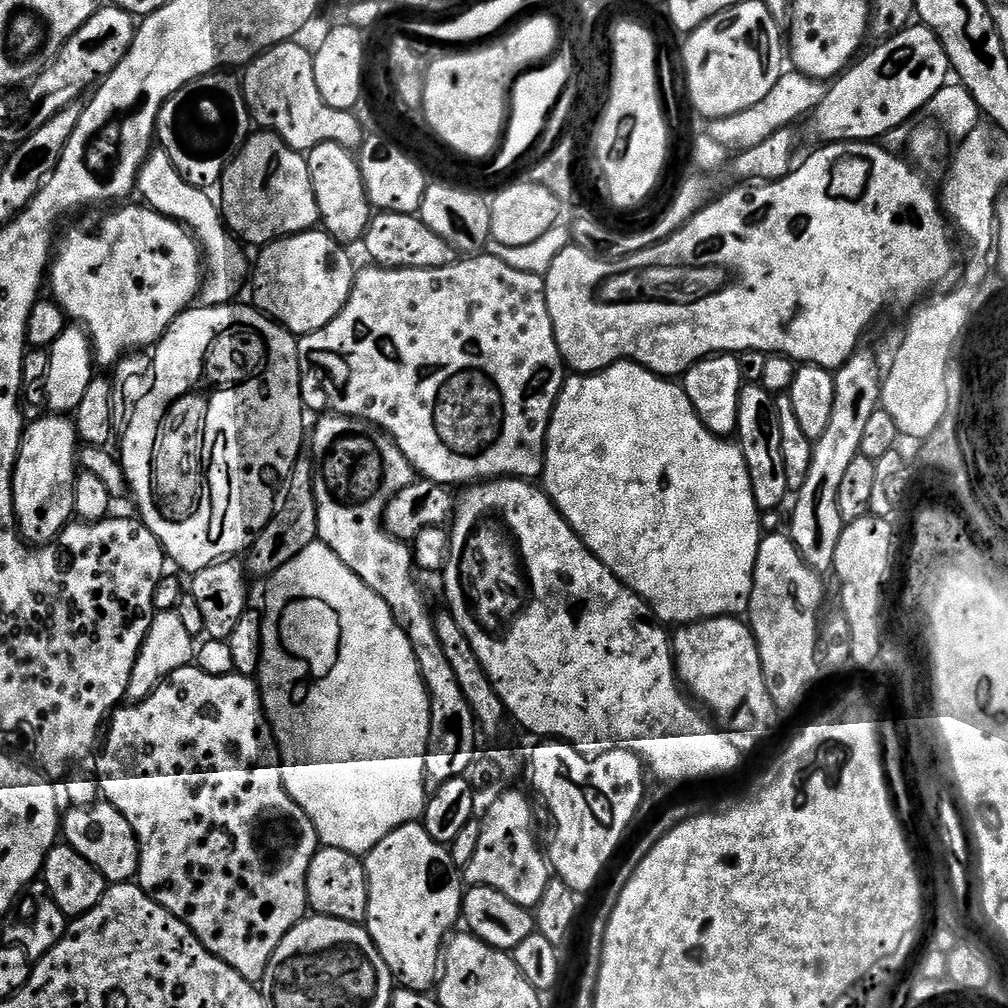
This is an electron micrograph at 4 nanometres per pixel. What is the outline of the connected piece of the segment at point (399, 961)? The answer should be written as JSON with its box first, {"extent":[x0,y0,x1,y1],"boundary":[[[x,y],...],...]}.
{"extent":[363,822,466,993],"boundary":[[[413,822],[386,834],[386,838],[382,838],[382,842],[363,857],[363,862],[368,879],[366,927],[378,954],[382,954],[382,962],[386,962],[392,971],[393,981],[399,987],[431,993],[437,987],[442,971],[442,949],[453,931],[451,928],[461,919],[464,906],[466,888],[461,873],[452,863],[451,851],[445,845],[434,842],[423,823]]]}

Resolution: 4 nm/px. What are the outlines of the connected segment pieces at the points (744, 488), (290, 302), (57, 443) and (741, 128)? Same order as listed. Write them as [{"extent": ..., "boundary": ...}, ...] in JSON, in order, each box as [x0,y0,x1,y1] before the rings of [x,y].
[{"extent":[543,362,762,626],"boundary":[[[631,362],[612,364],[603,372],[569,375],[556,400],[554,419],[548,427],[548,443],[544,445],[543,480],[543,491],[548,493],[548,499],[563,514],[568,525],[579,534],[581,542],[647,607],[648,604],[652,607],[651,615],[661,625],[689,626],[719,616],[740,618],[747,613],[754,586],[754,566],[758,562],[762,539],[762,516],[754,502],[750,470],[739,443],[715,436],[698,418],[690,398],[679,383],[655,376],[640,364]]]},{"extent":[250,230,358,338],"boundary":[[[313,230],[299,232],[296,236],[284,236],[281,240],[273,240],[271,244],[263,245],[259,252],[256,268],[254,264],[254,271],[250,276],[253,300],[251,303],[257,312],[262,312],[268,319],[275,320],[293,336],[299,338],[322,330],[346,306],[358,268],[357,265],[352,265],[352,260],[348,257],[349,249],[327,232]]]},{"extent":[12,414,78,546],"boundary":[[[44,414],[41,420],[27,425],[20,438],[20,453],[12,472],[12,501],[16,511],[16,527],[32,546],[47,546],[55,542],[74,516],[74,490],[78,475],[78,437],[75,423],[64,414]]]},{"extent":[706,70,829,154],"boundary":[[[795,70],[785,71],[778,82],[774,82],[774,90],[770,90],[770,94],[762,98],[762,102],[750,106],[750,110],[711,121],[707,125],[709,128],[706,128],[706,134],[711,140],[718,142],[718,146],[727,148],[732,154],[754,150],[754,146],[762,146],[766,138],[778,134],[778,130],[792,128],[795,120],[800,120],[803,116],[804,119],[809,117],[820,105],[822,98],[826,98],[828,89],[829,85],[825,81],[804,76]]]}]

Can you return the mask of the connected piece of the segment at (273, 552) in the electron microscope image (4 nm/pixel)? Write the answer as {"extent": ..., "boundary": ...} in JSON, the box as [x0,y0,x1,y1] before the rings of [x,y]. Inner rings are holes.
{"extent":[246,458,318,577],"boundary":[[[301,458],[292,465],[292,475],[287,481],[287,484],[289,483],[288,497],[285,500],[283,497],[279,501],[272,519],[256,537],[247,553],[246,568],[253,577],[255,577],[254,575],[275,577],[276,571],[289,564],[298,554],[302,554],[302,550],[306,550],[306,546],[317,543],[318,510],[312,485],[313,471],[314,465],[308,458]]]}

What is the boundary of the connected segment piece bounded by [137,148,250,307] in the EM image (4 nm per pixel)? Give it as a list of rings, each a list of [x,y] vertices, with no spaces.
[[[155,149],[148,159],[145,160],[143,167],[140,168],[139,178],[137,180],[137,193],[144,200],[143,203],[152,208],[156,213],[162,214],[164,217],[170,217],[184,225],[184,227],[192,233],[197,244],[200,247],[202,259],[205,266],[204,281],[201,284],[199,299],[205,307],[216,307],[233,303],[240,290],[240,283],[247,281],[250,274],[250,268],[246,266],[246,260],[240,250],[241,243],[230,233],[227,221],[223,217],[223,211],[217,204],[217,201],[205,189],[198,187],[190,187],[177,170],[174,169],[173,163],[163,149]]]

